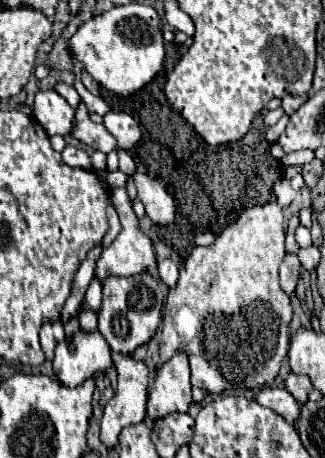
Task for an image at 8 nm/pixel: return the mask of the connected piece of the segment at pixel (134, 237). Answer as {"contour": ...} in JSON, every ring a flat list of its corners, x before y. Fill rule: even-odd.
{"contour":[[113,188,111,190,113,196,113,204,117,208,119,220,121,220,121,234,113,240,113,244,109,248,103,250,99,262,97,262,97,270,95,276,99,280,105,280,107,276,137,276,139,272,151,272,157,268,157,258,155,258,155,248,149,236,145,236,145,232,139,226,139,220,131,208,131,202,127,198,127,190,125,188]]}

